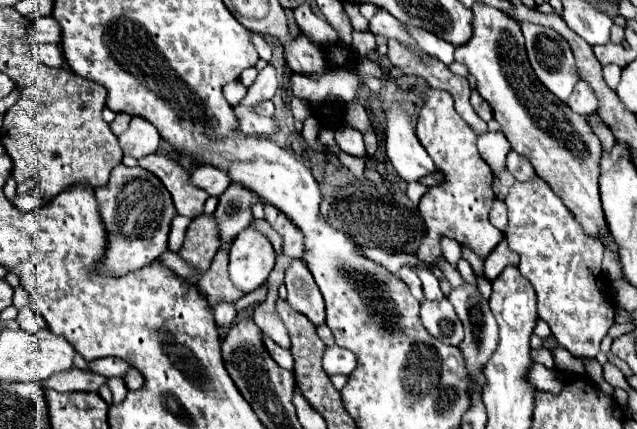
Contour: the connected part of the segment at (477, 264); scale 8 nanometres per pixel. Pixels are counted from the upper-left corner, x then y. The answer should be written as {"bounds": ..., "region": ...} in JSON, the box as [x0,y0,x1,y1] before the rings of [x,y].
{"bounds":[463,248,483,276],"region":[[[463,248],[463,258],[471,264],[471,268],[473,268],[473,272],[477,276],[483,276],[483,258],[479,258],[477,254],[473,254],[469,248]]]}

